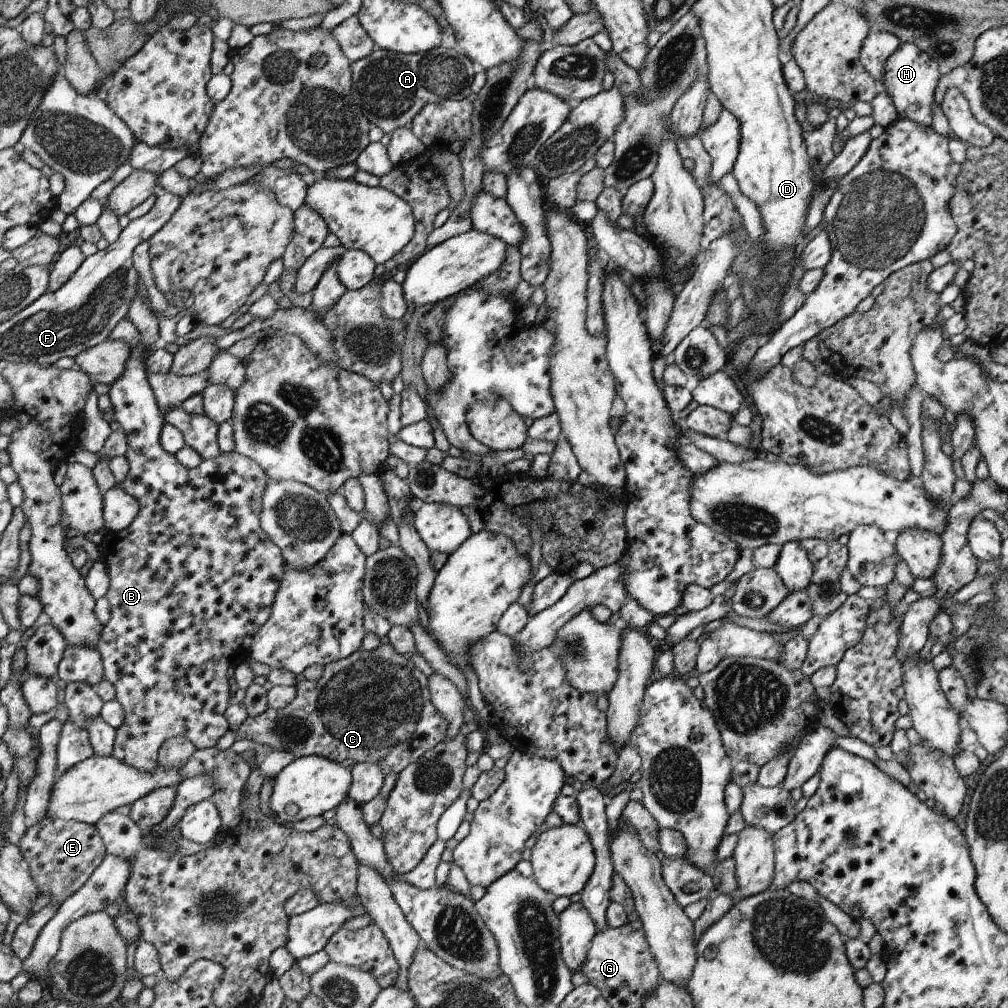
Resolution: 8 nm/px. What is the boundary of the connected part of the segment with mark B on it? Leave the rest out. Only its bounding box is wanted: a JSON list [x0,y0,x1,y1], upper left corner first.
[96,340,286,773]

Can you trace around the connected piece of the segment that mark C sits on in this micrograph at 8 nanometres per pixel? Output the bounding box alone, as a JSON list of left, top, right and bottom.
[235,644,448,776]

